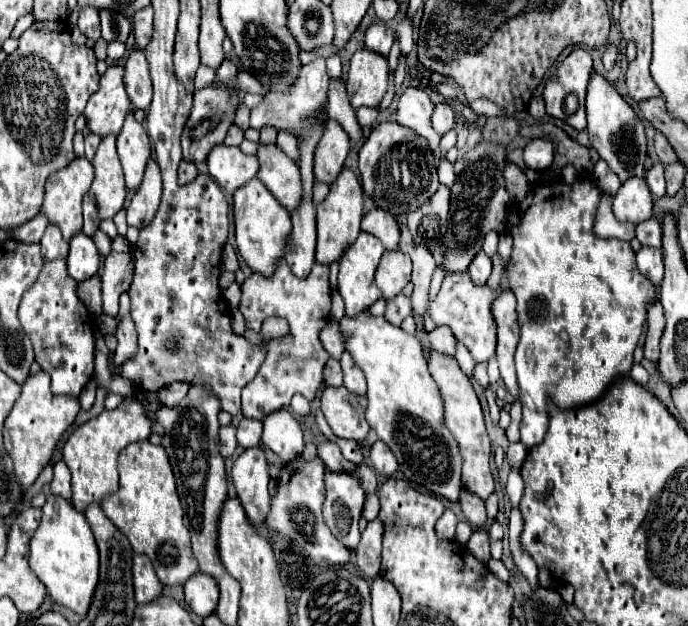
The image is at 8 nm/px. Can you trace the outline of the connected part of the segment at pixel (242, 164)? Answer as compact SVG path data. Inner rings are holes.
M217 145L207 157L207 169L213 181L225 191L235 193L241 185L253 179L259 171L259 161L255 155L245 155L239 147Z

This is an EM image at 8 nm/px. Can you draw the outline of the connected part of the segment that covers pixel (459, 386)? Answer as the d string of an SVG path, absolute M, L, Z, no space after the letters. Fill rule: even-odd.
M431 353L429 357L429 373L435 379L435 383L441 389L443 395L443 405L445 405L445 425L453 433L453 437L459 443L461 455L465 459L463 463L463 485L467 491L479 495L483 501L495 491L495 479L491 475L489 467L489 457L491 457L491 445L489 445L489 435L483 423L483 409L479 405L477 393L473 385L469 383L467 375L461 371L459 363L453 357L441 355L441 353Z

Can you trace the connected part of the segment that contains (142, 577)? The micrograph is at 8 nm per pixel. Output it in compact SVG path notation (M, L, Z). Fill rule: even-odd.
M143 555L133 557L133 585L135 585L135 601L149 603L161 595L161 581L157 579L153 565Z

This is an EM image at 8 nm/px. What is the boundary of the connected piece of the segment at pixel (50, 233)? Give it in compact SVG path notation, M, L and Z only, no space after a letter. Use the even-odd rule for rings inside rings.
M49 223L43 237L41 237L41 251L45 255L45 261L47 259L57 259L57 257L65 257L67 251L69 251L69 243L63 241L61 237L61 231L55 223Z

